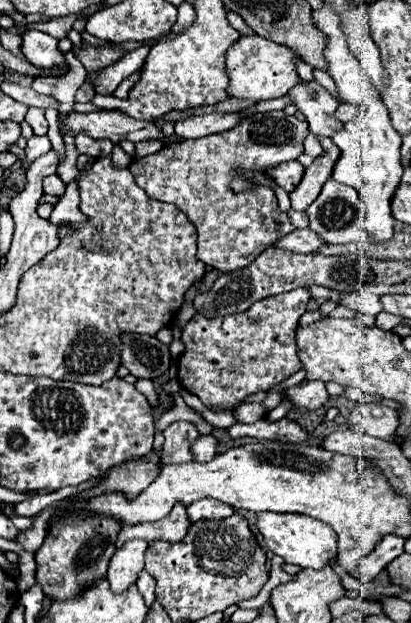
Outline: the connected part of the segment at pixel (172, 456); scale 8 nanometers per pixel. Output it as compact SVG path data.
M175 421L163 431L163 435L165 435L165 445L161 463L187 463L191 459L189 445L193 443L195 437L199 437L195 425L187 421Z

